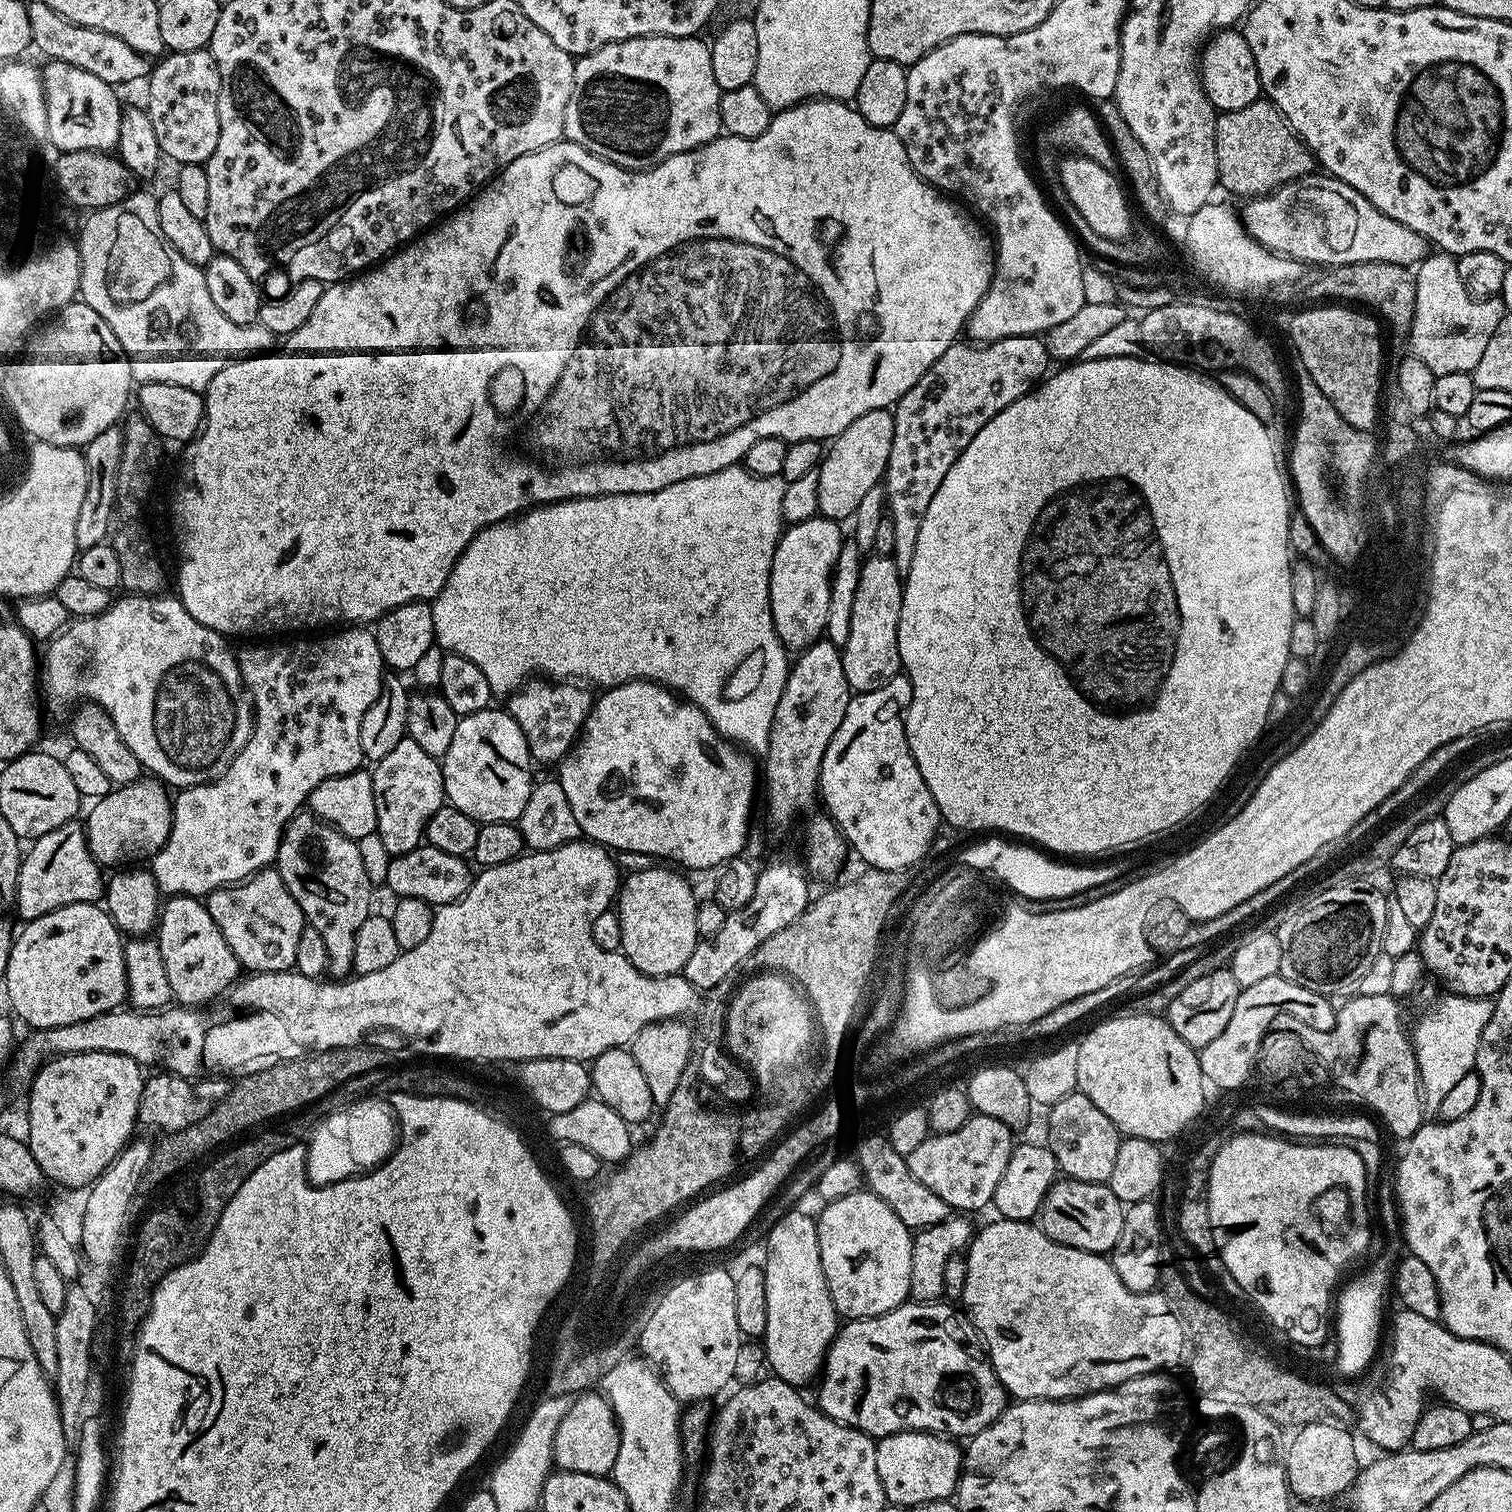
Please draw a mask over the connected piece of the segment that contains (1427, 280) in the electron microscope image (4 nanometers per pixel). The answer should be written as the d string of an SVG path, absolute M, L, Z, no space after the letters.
M1429 254L1414 272L1416 301L1412 319L1411 355L1421 359L1434 376L1467 372L1472 374L1486 344L1506 315L1500 298L1476 299L1466 292L1458 276L1456 260L1447 254Z

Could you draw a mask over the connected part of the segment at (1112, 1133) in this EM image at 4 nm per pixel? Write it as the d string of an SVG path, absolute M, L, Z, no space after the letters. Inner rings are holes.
M1077 1090L1051 1105L1048 1112L1047 1147L1052 1149L1057 1169L1067 1179L1107 1184L1114 1162L1118 1155L1118 1146L1122 1133L1116 1129L1114 1122L1090 1102L1090 1098Z

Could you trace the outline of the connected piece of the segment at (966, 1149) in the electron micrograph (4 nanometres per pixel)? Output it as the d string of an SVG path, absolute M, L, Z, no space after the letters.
M973 1115L954 1134L932 1134L907 1156L910 1174L922 1182L922 1186L934 1190L942 1202L964 1214L973 1214L979 1208L988 1208L994 1190L1002 1179L1002 1170L1010 1162L1014 1147L1013 1129L989 1116Z

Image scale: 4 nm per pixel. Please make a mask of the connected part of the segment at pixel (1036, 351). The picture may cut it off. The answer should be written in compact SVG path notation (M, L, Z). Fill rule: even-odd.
M1040 336L1002 338L983 346L963 343L951 344L946 354L942 354L942 358L938 358L938 362L934 362L934 366L930 366L930 370L926 370L926 374L922 374L922 378L918 378L910 390L906 390L906 394L902 394L892 412L894 442L890 445L890 462L884 471L882 487L886 497L886 516L890 524L892 520L890 552L904 574L912 565L914 546L918 546L918 530L922 530L922 518L926 518L930 498L938 494L938 486L942 486L942 478L946 478L950 466L954 466L966 446L970 446L974 434L978 434L978 430L982 430L982 426L986 426L994 414L1031 392L1037 381L1049 371L1050 357L1045 341Z

